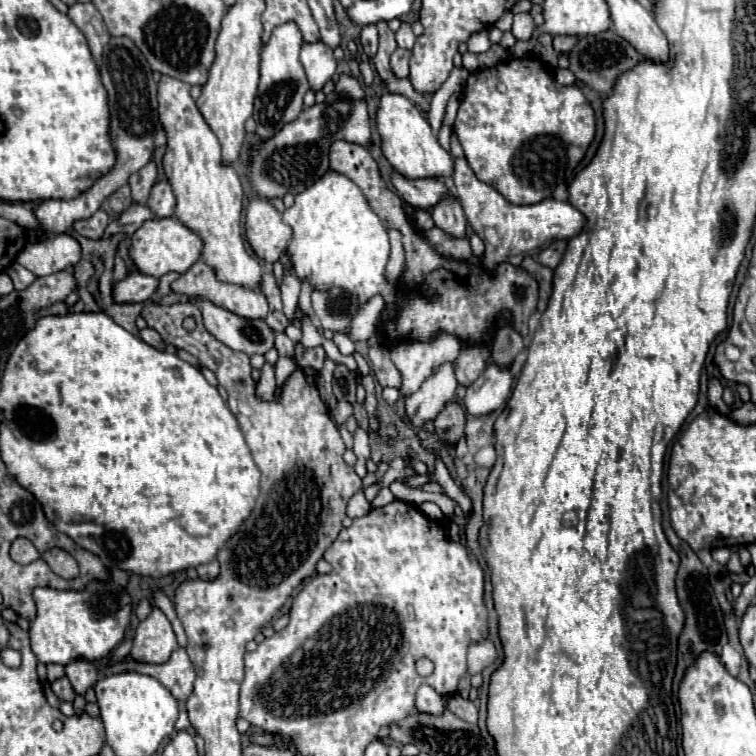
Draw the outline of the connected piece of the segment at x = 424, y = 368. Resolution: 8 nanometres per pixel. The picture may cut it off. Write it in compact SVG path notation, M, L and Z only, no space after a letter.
M437 332L429 340L407 340L391 350L391 360L401 372L401 394L409 396L419 390L421 382L439 362L451 362L461 350L461 340L449 332Z

